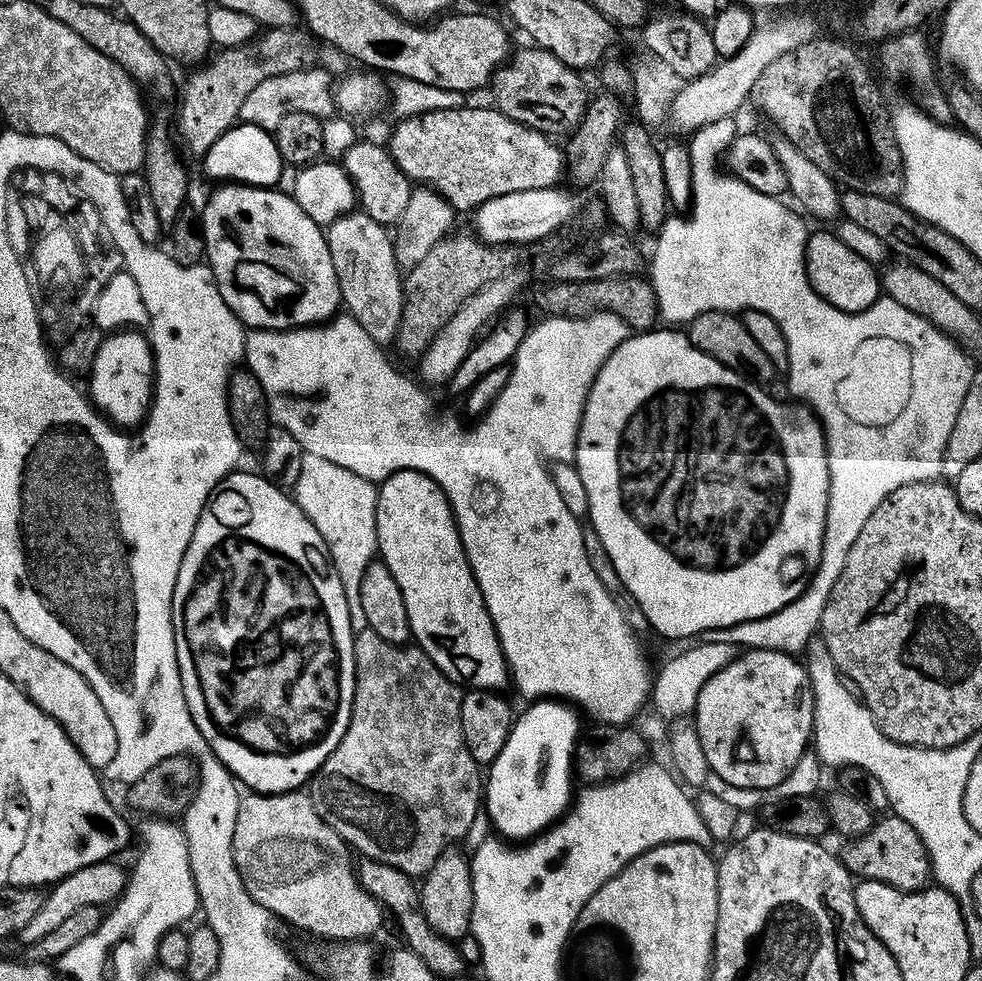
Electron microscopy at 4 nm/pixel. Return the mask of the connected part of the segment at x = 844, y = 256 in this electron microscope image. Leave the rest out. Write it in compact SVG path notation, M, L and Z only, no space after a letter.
M813 231L809 235L808 245L804 247L804 268L815 292L838 310L865 312L873 302L881 299L882 280L877 269L840 241L835 231Z

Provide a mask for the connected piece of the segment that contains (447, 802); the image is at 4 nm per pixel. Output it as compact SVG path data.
M368 627L354 635L354 666L356 667L356 689L354 690L354 702L352 703L352 717L350 726L338 742L338 746L322 762L322 766L313 774L310 781L310 795L312 804L318 810L318 814L324 817L326 823L335 828L336 832L344 839L349 849L356 848L361 853L361 857L377 860L383 864L394 866L402 870L407 876L413 878L423 878L438 862L438 858L443 852L449 851L453 847L455 840L460 840L472 828L472 823L476 820L476 815L482 812L482 768L470 758L470 750L466 750L466 738L462 738L462 698L464 692L461 685L456 684L446 674L442 674L431 658L418 646L405 646L402 644L391 644L386 642L386 638L378 638L378 634Z

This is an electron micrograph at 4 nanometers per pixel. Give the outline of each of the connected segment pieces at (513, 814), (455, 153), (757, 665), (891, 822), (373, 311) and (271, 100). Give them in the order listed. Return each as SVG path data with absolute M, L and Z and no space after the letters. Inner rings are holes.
M540 698L528 706L521 716L519 713L515 717L506 746L502 746L502 754L494 758L486 772L486 816L488 812L493 826L501 832L497 833L512 842L527 842L539 836L568 811L574 796L574 753L582 732L576 717L577 709L559 699Z
M495 106L489 108L438 109L436 112L422 113L420 116L401 119L393 130L392 137L386 140L388 153L397 166L408 175L409 180L417 185L428 185L434 192L439 192L456 210L469 208L475 210L488 199L515 191L551 188L559 176L566 172L566 156L555 144L551 135L527 128L502 114Z
M753 648L737 655L714 678L702 686L694 713L694 727L705 751L709 769L733 786L772 787L786 778L795 763L810 748L813 739L814 702L808 669L795 655L769 648Z
M895 814L881 815L873 823L870 830L866 830L861 836L849 839L845 844L848 845L845 846L844 852L842 851L842 859L844 867L852 873L853 877L860 880L886 882L903 892L918 892L929 883L932 874L932 862L928 859L926 846L922 842L918 830L914 830L914 826L910 826L910 822L906 822L901 816Z
M353 210L327 225L326 235L330 258L334 262L334 274L338 278L340 299L347 315L355 318L381 346L395 341L400 329L404 309L404 285L402 272L396 262L393 237L389 229L370 218L363 210Z
M321 66L303 68L290 74L282 74L274 78L266 78L266 82L258 82L254 90L242 102L240 120L245 124L256 124L267 130L274 130L282 118L291 112L305 112L321 118L327 118L337 111L334 95L334 76Z

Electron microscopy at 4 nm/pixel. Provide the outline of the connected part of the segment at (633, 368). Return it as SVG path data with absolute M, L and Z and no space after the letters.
M644 330L639 334L629 335L627 340L623 340L618 347L612 351L610 358L606 358L606 362L600 367L600 373L596 375L596 380L592 383L592 387L588 389L588 399L584 401L584 413L580 419L580 432L576 436L574 451L574 463L578 474L582 478L582 486L586 486L586 498L588 499L588 515L587 519L593 530L597 532L598 538L602 540L602 545L606 548L614 569L618 572L618 576L622 582L626 584L626 588L630 590L630 594L634 596L641 604L642 614L649 620L649 626L653 633L665 636L668 642L675 642L683 636L697 636L702 630L710 630L711 628L732 628L736 624L744 624L748 620L757 620L763 616L774 614L778 610L782 610L782 606L786 606L790 602L794 602L794 598L798 598L804 592L806 581L815 572L820 555L822 554L822 534L826 526L826 506L828 505L828 448L824 444L824 429L821 428L819 420L807 407L800 406L796 412L796 420L771 396L768 392L763 392L756 384L751 384L741 373L734 368L727 368L722 362L718 362L714 358L710 358L702 350L695 348L688 340L687 335L678 333L676 330L668 330L672 332L656 332L657 330Z

